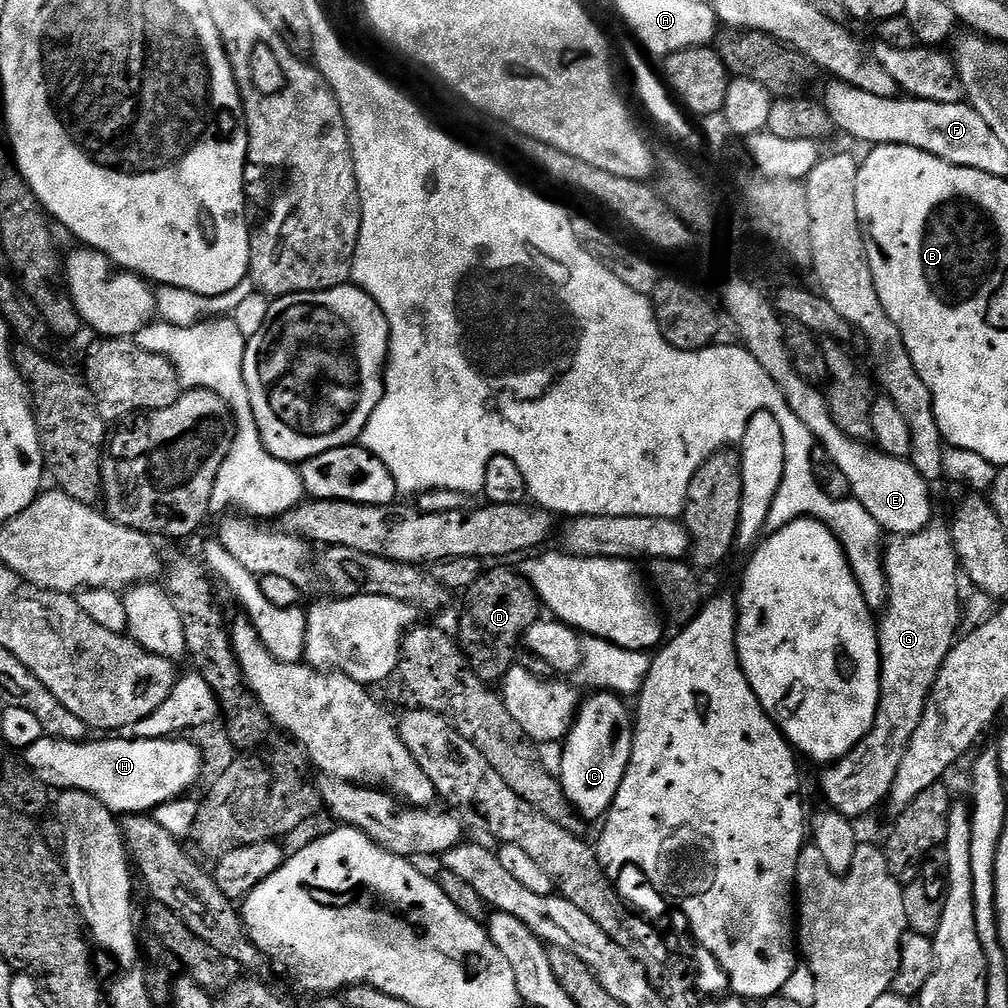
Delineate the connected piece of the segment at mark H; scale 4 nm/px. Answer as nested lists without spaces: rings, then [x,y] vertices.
[[[45,738],[34,742],[26,749],[26,763],[29,768],[35,772],[38,778],[42,778],[42,782],[48,785],[52,790],[71,790],[74,792],[89,792],[90,795],[96,796],[98,802],[102,802],[102,806],[106,806],[113,814],[148,814],[160,807],[164,803],[169,803],[172,800],[179,800],[188,792],[187,788],[197,787],[198,781],[201,779],[203,770],[203,756],[200,753],[198,746],[192,744],[188,738],[165,738],[163,740],[133,740],[125,738],[125,740],[116,740],[120,738],[95,738],[89,739],[87,742],[77,742],[74,740],[53,740]]]

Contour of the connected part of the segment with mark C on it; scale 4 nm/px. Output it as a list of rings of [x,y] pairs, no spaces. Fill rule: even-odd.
[[[596,692],[576,709],[572,726],[563,741],[564,757],[558,767],[558,779],[564,787],[566,798],[585,821],[599,821],[608,815],[618,786],[628,769],[632,753],[634,720],[623,699],[611,692]]]

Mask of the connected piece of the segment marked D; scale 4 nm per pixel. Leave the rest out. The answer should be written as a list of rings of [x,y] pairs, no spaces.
[[[500,566],[484,570],[463,593],[464,609],[460,612],[458,635],[460,649],[464,651],[474,674],[478,674],[478,678],[485,680],[489,686],[503,681],[517,659],[517,648],[524,631],[542,616],[542,605],[536,598],[536,591],[523,575],[517,569],[515,572],[512,568],[496,567]]]

